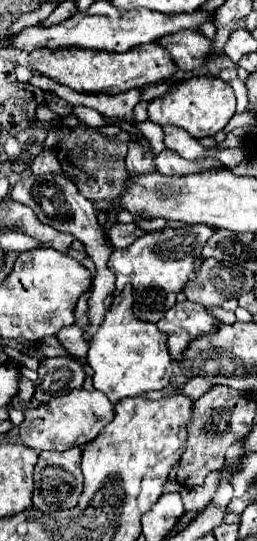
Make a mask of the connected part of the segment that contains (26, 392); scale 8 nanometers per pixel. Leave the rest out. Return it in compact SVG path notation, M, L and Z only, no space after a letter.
M20 378L20 390L18 390L18 398L22 400L22 402L28 402L30 398L34 396L34 384L28 380L28 378Z

